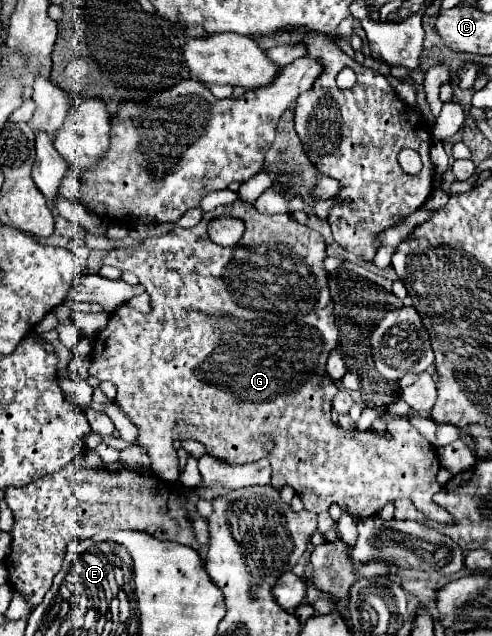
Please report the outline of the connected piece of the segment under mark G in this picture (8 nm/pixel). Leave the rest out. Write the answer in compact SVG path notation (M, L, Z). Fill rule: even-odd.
M241 200L231 202L229 206L219 206L213 212L205 212L203 220L191 228L175 228L173 232L167 232L163 236L157 238L145 238L143 242L139 242L133 248L115 248L109 250L103 258L103 264L111 264L117 268L127 268L131 270L137 278L139 284L145 286L147 294L151 296L151 312L149 314L139 314L135 310L131 310L127 304L123 304L119 310L113 312L113 316L109 316L109 324L105 326L105 330L97 332L97 336L93 338L93 350L89 356L89 374L99 378L99 380L109 380L117 386L117 396L115 396L115 404L121 408L121 412L139 428L139 438L137 442L141 446L147 448L147 454L151 458L151 470L161 476L163 480L169 482L169 448L173 446L175 440L199 440L207 454L213 458L219 458L227 464L249 464L249 462L257 462L259 458L269 458L271 468L273 468L273 480L271 486L281 490L283 486L291 486L295 490L295 494L301 496L305 510L311 512L327 512L331 504L339 504L343 512L349 512L355 518L365 518L365 516L375 516L387 502L393 502L397 498L409 498L417 510L421 510L429 520L435 522L443 522L449 524L449 512L443 512L441 506L433 504L433 494L439 492L439 484L435 480L439 462L435 458L435 450L433 446L407 422L407 418L393 418L387 422L385 432L391 434L391 438L387 436L379 436L379 434L371 434L371 432L345 432L341 428L337 428L331 420L331 400L337 394L337 384L327 376L325 372L325 364L329 354L337 348L339 344L339 330L335 324L335 316L333 316L333 302L329 296L329 286L327 286L327 272L323 270L323 260L325 260L325 242L321 238L319 232L311 230L311 228L299 224L290 214L264 215L257 214L257 210L251 204L245 204ZM219 214L235 214L241 216L245 220L245 234L239 240L239 244L231 246L231 248L221 248L213 242L209 242L209 234L207 234L207 224L209 220L213 220ZM265 440L275 440L275 450L265 454L263 450L263 442Z

